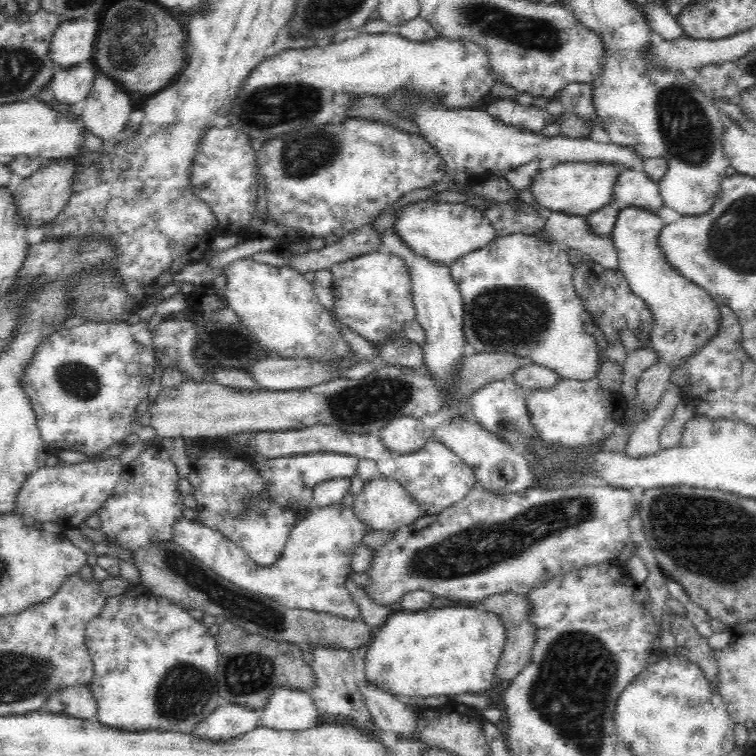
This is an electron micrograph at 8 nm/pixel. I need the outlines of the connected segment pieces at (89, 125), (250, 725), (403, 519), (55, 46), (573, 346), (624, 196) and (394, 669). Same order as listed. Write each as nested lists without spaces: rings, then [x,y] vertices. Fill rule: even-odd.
[[[99,71],[96,72],[94,85],[85,100],[80,115],[84,126],[106,145],[112,143],[124,130],[130,113],[138,104],[134,103],[126,92],[120,94],[118,86]]]
[[[221,703],[197,724],[193,734],[214,742],[226,742],[258,727],[259,714],[242,705]]]
[[[384,474],[368,481],[362,492],[355,496],[354,513],[376,532],[394,532],[404,525],[419,527],[425,521],[425,515],[414,499],[410,497],[396,479],[388,478]]]
[[[64,20],[54,31],[50,42],[50,59],[62,69],[91,60],[98,38],[99,21]]]
[[[514,233],[508,236],[496,237],[491,240],[486,246],[475,251],[470,251],[461,256],[461,259],[456,259],[450,266],[451,275],[456,281],[461,299],[464,303],[464,336],[465,343],[469,343],[474,348],[476,353],[481,352],[503,352],[512,353],[517,357],[522,357],[534,364],[539,364],[544,368],[554,371],[562,379],[585,381],[597,376],[602,363],[602,354],[596,345],[594,337],[595,326],[594,321],[586,311],[582,304],[581,298],[575,291],[573,283],[574,267],[570,264],[569,253],[561,245],[554,241],[544,241],[534,235]]]
[[[634,169],[622,170],[618,174],[612,198],[624,202],[622,206],[636,207],[648,212],[657,213],[664,206],[658,182],[650,180],[644,171]]]
[[[481,605],[477,606],[436,606],[432,610],[392,612],[383,623],[380,632],[368,644],[365,655],[365,678],[378,688],[397,699],[453,698],[461,694],[480,695],[485,693],[496,680],[495,672],[505,647],[505,625],[494,613]]]

